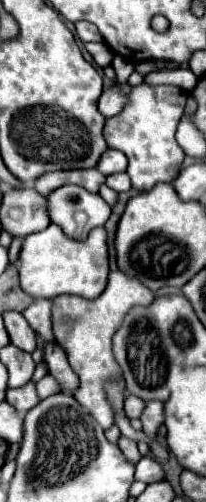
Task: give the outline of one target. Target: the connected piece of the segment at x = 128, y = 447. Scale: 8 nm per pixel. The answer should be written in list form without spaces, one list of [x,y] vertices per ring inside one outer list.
[[[121,436],[121,440],[119,440],[119,448],[121,448],[123,456],[125,456],[129,462],[137,464],[137,462],[141,460],[141,454],[139,454],[139,450],[137,450],[137,444],[135,444],[133,440],[129,440],[129,438]]]

